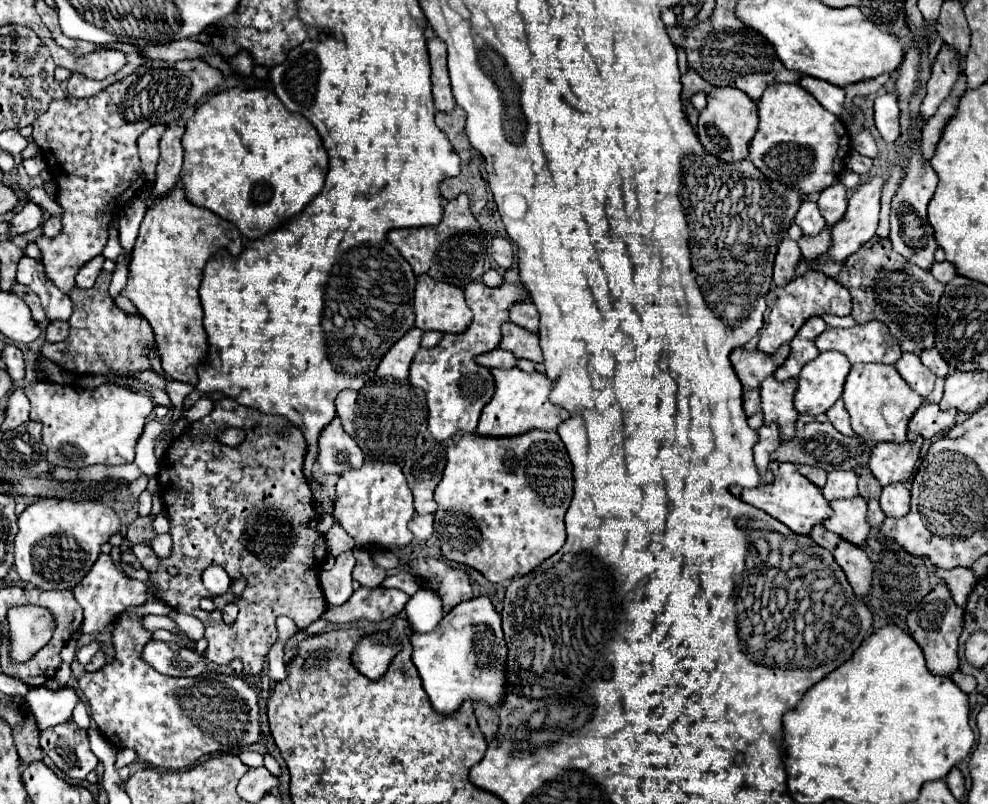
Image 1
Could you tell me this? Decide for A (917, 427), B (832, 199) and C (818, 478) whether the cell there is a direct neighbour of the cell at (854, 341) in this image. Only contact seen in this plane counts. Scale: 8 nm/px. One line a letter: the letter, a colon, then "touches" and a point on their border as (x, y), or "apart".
A: apart
B: apart
C: apart

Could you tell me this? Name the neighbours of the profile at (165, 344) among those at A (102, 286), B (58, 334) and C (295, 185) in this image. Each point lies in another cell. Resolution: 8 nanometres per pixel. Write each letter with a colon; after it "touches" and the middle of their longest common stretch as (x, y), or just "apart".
A: touches (150, 327)
B: apart
C: touches (210, 210)

